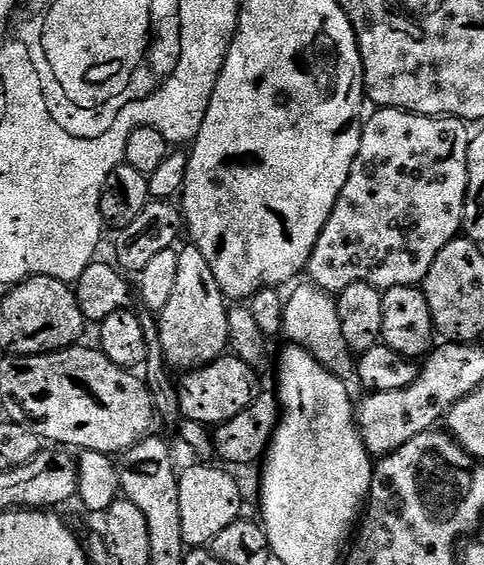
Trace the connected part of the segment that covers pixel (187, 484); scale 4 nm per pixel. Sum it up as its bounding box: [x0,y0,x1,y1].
[178,464,244,548]

